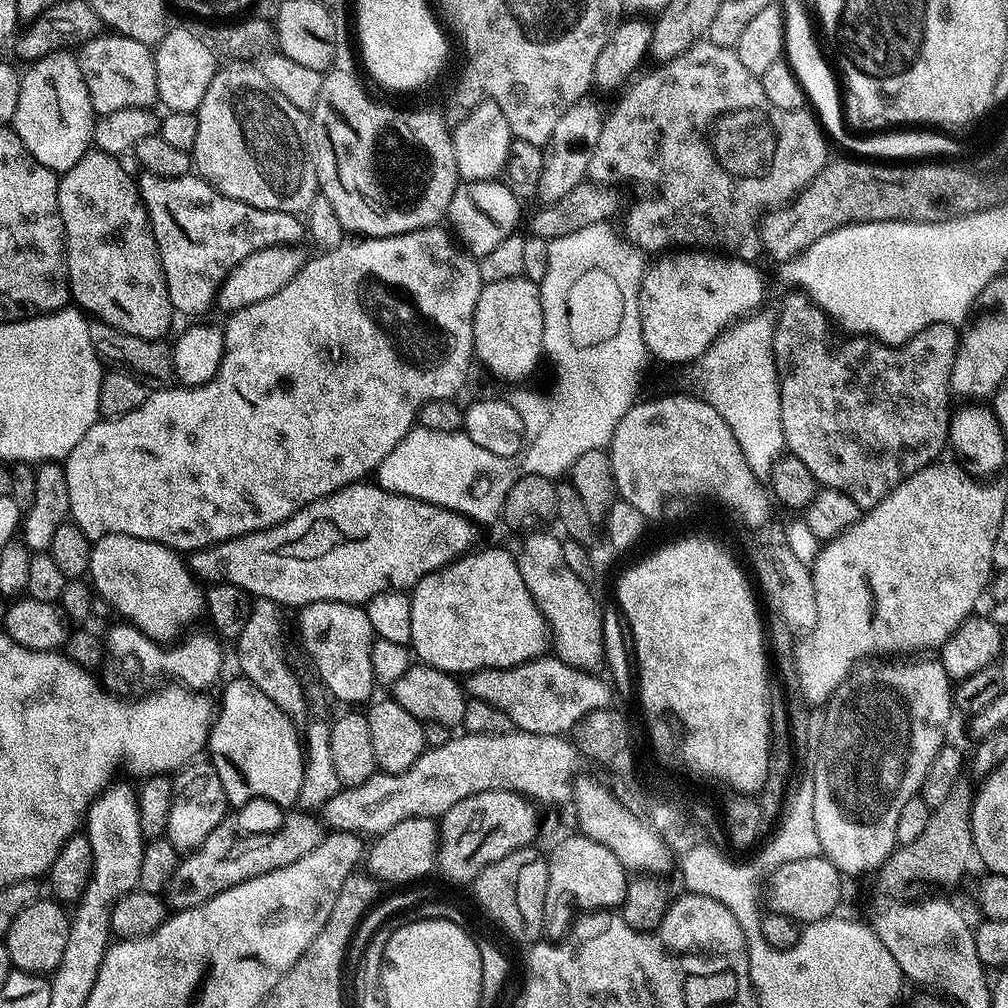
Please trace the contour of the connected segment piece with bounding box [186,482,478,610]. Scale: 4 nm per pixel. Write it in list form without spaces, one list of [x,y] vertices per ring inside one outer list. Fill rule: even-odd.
[[[361,482],[359,484],[348,484],[344,488],[339,488],[337,492],[331,492],[328,496],[310,502],[302,510],[298,510],[293,514],[286,522],[275,524],[272,528],[267,528],[261,532],[247,532],[244,536],[236,536],[233,540],[214,544],[210,548],[197,548],[195,552],[187,557],[186,563],[191,568],[197,581],[203,582],[205,585],[233,584],[242,590],[246,590],[248,595],[253,598],[272,600],[281,606],[289,604],[293,610],[314,602],[342,602],[343,604],[364,606],[367,605],[370,598],[374,598],[374,594],[411,590],[426,574],[445,568],[453,560],[458,560],[461,556],[471,553],[474,548],[472,543],[476,540],[476,531],[478,531],[477,525],[462,514],[451,512],[442,506],[434,506],[430,502],[422,502],[418,498],[410,498],[397,492],[388,492],[375,482]]]

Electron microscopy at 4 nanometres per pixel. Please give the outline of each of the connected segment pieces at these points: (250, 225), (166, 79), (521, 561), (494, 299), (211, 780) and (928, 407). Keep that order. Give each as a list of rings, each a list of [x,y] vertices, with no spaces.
[[[147,174],[138,180],[140,197],[148,208],[148,221],[154,234],[154,242],[158,246],[158,254],[162,262],[162,270],[166,278],[166,290],[170,294],[170,302],[177,313],[184,316],[200,318],[208,307],[217,303],[220,288],[224,279],[250,254],[263,248],[296,246],[305,239],[306,224],[295,212],[282,210],[258,210],[258,206],[246,206],[246,202],[238,202],[234,198],[226,198],[218,189],[211,188],[199,175],[189,174],[182,178],[158,178]]]
[[[169,27],[168,33],[155,45],[156,95],[169,112],[195,112],[206,94],[206,86],[218,70],[218,57],[198,38],[191,27]]]
[[[537,530],[523,537],[524,545],[516,556],[522,582],[534,598],[538,610],[544,615],[548,625],[550,644],[556,659],[578,668],[582,672],[595,673],[596,667],[605,663],[603,648],[603,618],[601,605],[596,605],[589,585],[574,570],[566,567],[566,554],[559,535],[551,536],[551,531]]]
[[[524,275],[506,278],[506,282],[490,282],[480,289],[474,314],[473,346],[475,359],[484,363],[504,380],[520,380],[528,376],[544,356],[544,319],[540,305],[540,285]]]
[[[204,758],[185,764],[172,776],[172,805],[166,838],[176,847],[177,853],[194,852],[226,819],[229,815],[228,811],[230,811],[230,805],[222,790],[222,778],[218,778],[214,766]]]
[[[795,291],[794,296],[780,308],[780,313],[775,313],[774,338],[772,349],[774,350],[774,362],[776,363],[776,376],[780,380],[780,417],[782,418],[782,434],[787,451],[796,456],[814,474],[817,485],[834,490],[842,490],[846,498],[854,498],[861,510],[867,510],[878,506],[886,494],[890,494],[906,478],[910,478],[918,470],[922,470],[927,464],[933,463],[936,456],[948,444],[948,421],[950,419],[950,407],[948,408],[948,396],[952,392],[950,374],[954,370],[954,358],[960,345],[961,333],[955,324],[931,324],[922,331],[917,332],[912,339],[899,346],[889,346],[871,338],[848,338],[841,348],[832,352],[832,344],[828,341],[829,319],[821,311],[815,302],[805,296],[801,291]]]

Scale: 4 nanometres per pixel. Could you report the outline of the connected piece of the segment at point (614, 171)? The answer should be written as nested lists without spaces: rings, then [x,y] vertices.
[[[706,38],[689,46],[685,52],[678,54],[678,58],[663,61],[656,66],[653,72],[646,73],[641,80],[633,79],[619,93],[619,96],[620,101],[613,106],[612,113],[609,116],[607,113],[603,117],[604,125],[592,151],[588,176],[598,184],[616,186],[619,185],[619,180],[633,180],[636,184],[653,184],[660,191],[660,200],[642,200],[628,212],[627,237],[637,248],[648,254],[651,252],[660,254],[665,250],[703,250],[709,254],[723,254],[735,256],[738,260],[755,261],[757,259],[755,256],[761,255],[762,252],[758,216],[755,216],[755,212],[759,213],[761,210],[768,210],[773,206],[787,205],[797,193],[807,188],[809,182],[824,169],[825,164],[830,160],[830,155],[828,156],[829,141],[826,139],[826,133],[819,119],[811,111],[804,108],[778,110],[778,106],[774,106],[774,102],[770,102],[770,98],[766,98],[766,90],[762,90],[760,78],[750,74],[750,70],[746,70],[746,66],[742,66],[736,49],[714,46]]]

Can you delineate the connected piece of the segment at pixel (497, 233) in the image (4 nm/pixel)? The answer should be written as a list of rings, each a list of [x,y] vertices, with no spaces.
[[[499,179],[465,180],[457,184],[454,198],[450,198],[446,220],[447,223],[452,223],[451,231],[455,239],[473,257],[479,258],[490,254],[490,250],[497,248],[507,236],[517,231],[516,223],[520,220],[520,208],[520,199]]]

